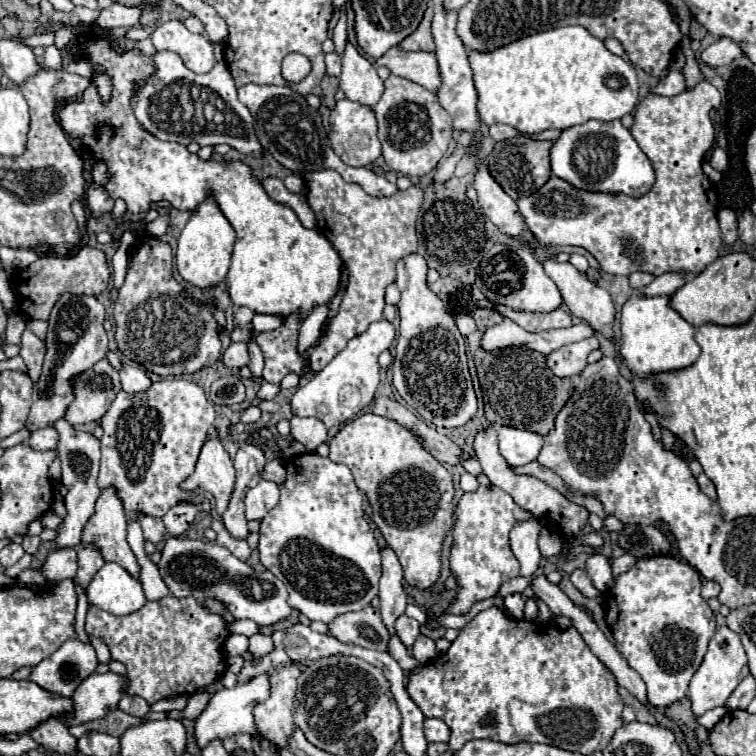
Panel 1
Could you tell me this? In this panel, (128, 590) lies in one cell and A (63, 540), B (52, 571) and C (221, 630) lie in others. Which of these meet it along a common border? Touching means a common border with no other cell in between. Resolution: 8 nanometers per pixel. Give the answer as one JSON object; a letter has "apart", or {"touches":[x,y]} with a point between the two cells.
{"A":"apart","B":"apart","C":{"touches":[118,615]}}

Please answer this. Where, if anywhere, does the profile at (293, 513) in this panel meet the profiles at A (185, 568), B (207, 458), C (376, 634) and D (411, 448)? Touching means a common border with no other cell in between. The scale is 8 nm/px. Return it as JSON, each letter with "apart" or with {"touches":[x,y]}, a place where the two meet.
{"A":{"touches":[283,585]},"B":"apart","C":{"touches":[347,612]},"D":{"touches":[351,473]}}

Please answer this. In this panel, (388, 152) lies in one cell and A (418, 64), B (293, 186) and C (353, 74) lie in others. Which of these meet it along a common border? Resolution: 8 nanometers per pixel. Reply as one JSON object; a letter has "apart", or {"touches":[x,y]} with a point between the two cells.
{"A":{"touches":[413,81]},"B":"apart","C":{"touches":[381,94]}}

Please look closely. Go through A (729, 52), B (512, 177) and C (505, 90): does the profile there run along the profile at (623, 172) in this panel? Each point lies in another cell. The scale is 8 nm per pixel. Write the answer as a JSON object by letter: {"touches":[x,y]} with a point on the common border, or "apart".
{"A":"apart","B":{"touches":[549,158]},"C":{"touches":[589,120]}}

